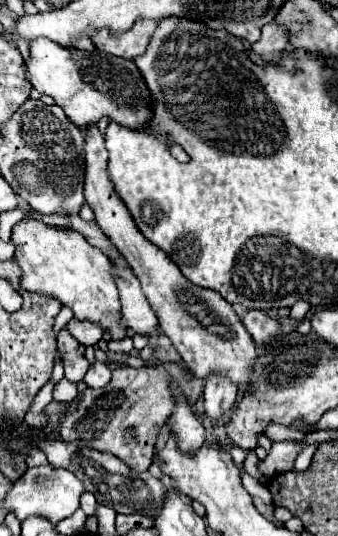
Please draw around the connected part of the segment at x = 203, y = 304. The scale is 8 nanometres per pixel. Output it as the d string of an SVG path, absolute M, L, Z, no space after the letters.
M90 126L90 130L82 130L82 134L84 134L84 152L86 152L86 158L84 158L86 160L86 180L84 180L86 204L94 210L96 222L102 228L102 232L110 238L110 242L132 266L136 278L142 284L142 292L146 294L152 310L156 312L160 320L160 330L170 338L170 342L180 352L186 366L198 378L206 380L210 374L228 376L240 388L248 390L250 388L248 380L252 378L252 362L258 356L254 350L254 340L250 338L250 334L246 334L246 328L242 326L232 304L226 302L214 290L194 286L186 276L180 274L178 266L170 262L166 252L158 250L158 246L154 246L150 240L142 236L142 232L138 232L134 220L130 218L130 212L126 210L126 204L122 202L122 198L118 198L114 184L106 176L108 152L104 148L104 138L98 126Z

